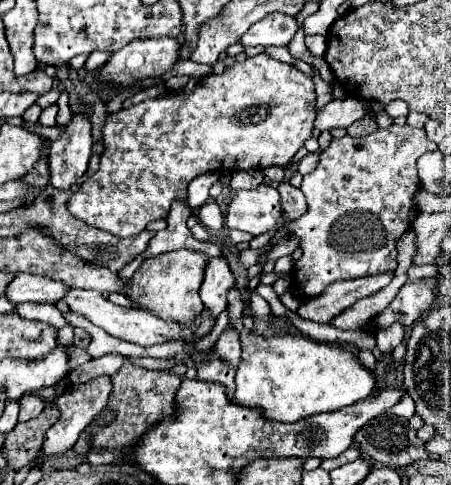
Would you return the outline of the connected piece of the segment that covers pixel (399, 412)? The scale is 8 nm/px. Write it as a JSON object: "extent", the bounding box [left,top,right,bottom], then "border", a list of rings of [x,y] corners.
{"extent":[390,393,414,419],"border":[[[406,393],[404,399],[400,399],[400,403],[396,403],[396,407],[390,409],[396,417],[404,417],[404,419],[410,419],[414,415],[414,401],[412,397]]]}

